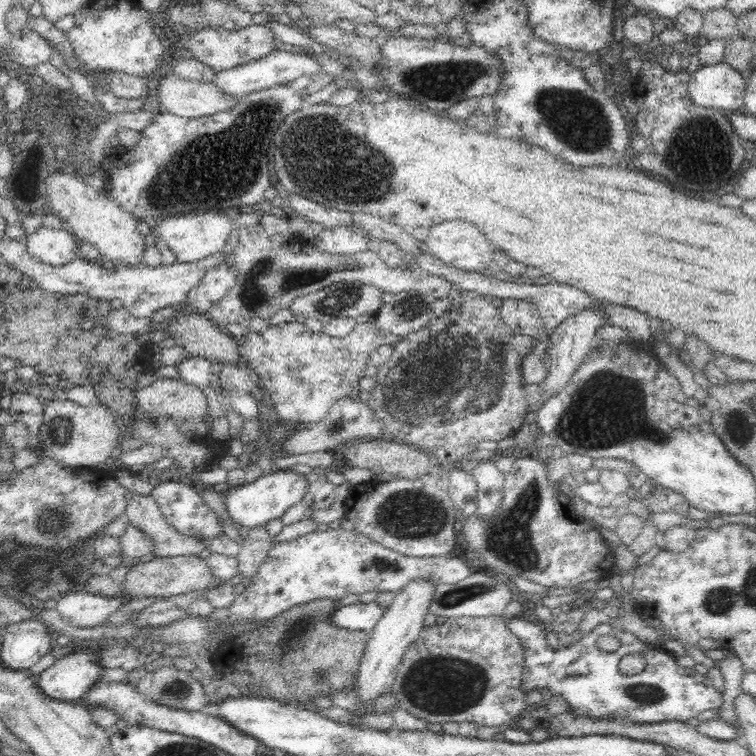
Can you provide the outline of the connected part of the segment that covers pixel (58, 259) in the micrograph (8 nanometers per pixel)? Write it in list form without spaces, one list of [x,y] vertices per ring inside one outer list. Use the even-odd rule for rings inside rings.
[[[43,226],[27,234],[26,250],[38,264],[61,267],[80,257],[80,242],[66,227]]]

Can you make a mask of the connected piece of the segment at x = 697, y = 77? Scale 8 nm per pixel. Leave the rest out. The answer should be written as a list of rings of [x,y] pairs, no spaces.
[[[722,62],[710,64],[710,66],[701,65],[698,70],[693,72],[688,92],[694,104],[736,113],[743,110],[746,84],[745,75],[734,70],[729,64]]]

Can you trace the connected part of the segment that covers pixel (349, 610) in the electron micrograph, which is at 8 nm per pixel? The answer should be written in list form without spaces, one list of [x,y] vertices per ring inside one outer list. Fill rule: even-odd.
[[[372,597],[350,605],[336,607],[331,614],[331,623],[346,630],[362,630],[370,633],[386,608],[379,605]]]

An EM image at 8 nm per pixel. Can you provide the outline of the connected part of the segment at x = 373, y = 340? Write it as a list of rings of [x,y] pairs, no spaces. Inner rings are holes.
[[[374,320],[356,323],[352,332],[344,337],[332,337],[323,331],[314,332],[305,327],[304,323],[296,321],[270,326],[262,332],[246,331],[239,341],[241,355],[248,360],[248,367],[251,367],[259,378],[274,419],[305,425],[321,422],[328,415],[332,404],[340,398],[361,397],[361,380],[370,371],[368,358],[384,345],[385,335],[386,332],[376,325]]]

